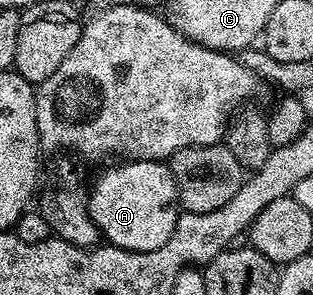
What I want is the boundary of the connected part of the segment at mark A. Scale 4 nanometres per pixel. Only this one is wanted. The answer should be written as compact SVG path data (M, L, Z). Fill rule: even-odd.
M136 159L120 164L120 167L111 167L96 177L95 184L91 187L91 195L86 196L87 213L100 236L112 247L120 247L126 251L161 249L161 245L169 241L169 233L173 233L181 214L179 190L175 187L171 168L166 162L154 159Z

